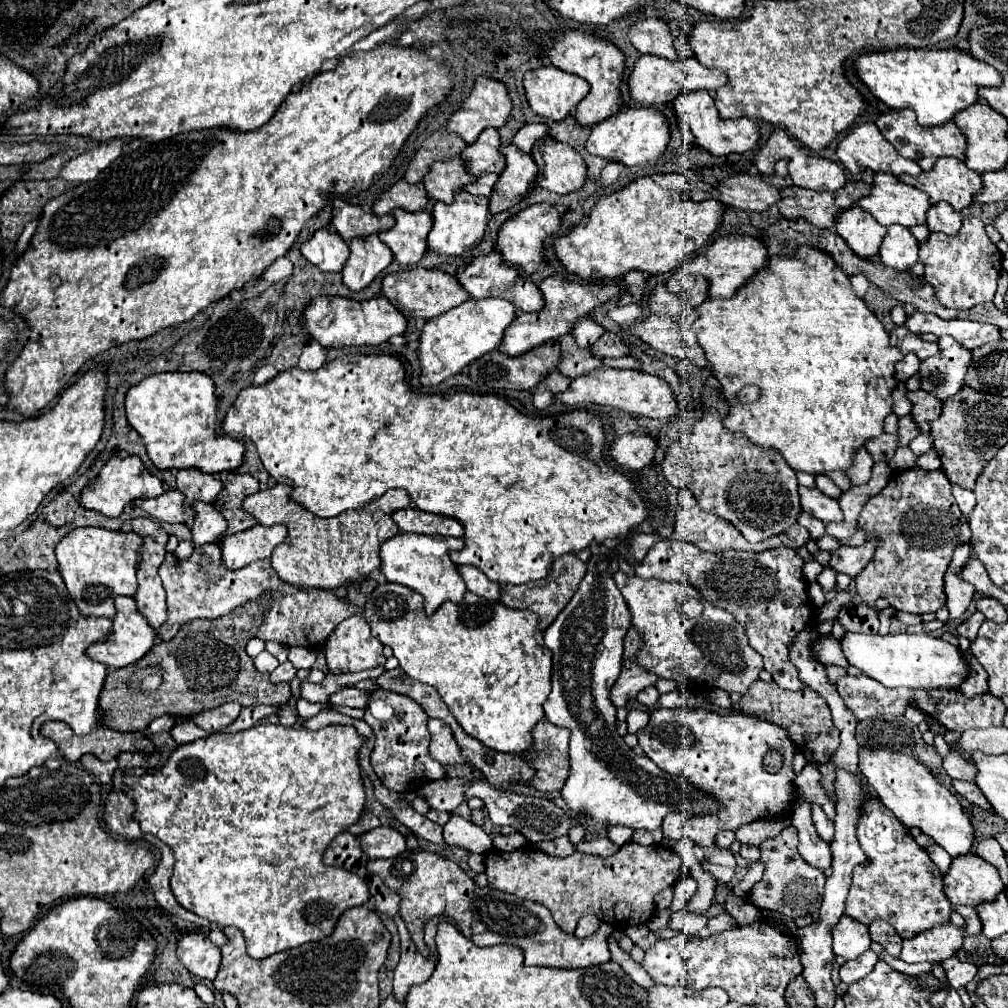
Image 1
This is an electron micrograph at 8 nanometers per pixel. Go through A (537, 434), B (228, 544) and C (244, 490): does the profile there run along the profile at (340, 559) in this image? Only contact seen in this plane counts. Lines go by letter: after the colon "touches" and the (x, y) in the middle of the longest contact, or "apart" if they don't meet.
A: touches (347, 509)
B: touches (284, 538)
C: touches (248, 511)

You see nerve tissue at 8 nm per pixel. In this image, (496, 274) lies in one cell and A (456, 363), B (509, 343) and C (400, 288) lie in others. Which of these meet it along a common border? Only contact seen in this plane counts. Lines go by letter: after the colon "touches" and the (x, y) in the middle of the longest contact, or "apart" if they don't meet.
A: touches (498, 297)
B: touches (539, 309)
C: touches (462, 286)

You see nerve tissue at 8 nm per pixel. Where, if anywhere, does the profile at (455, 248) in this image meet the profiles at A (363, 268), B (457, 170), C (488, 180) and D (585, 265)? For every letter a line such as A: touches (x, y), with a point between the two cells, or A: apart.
A: apart
B: touches (449, 203)
C: touches (474, 194)
D: apart

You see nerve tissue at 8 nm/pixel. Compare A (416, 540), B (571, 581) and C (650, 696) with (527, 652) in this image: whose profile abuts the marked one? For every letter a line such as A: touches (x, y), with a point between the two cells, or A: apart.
A: touches (418, 593)
B: touches (524, 609)
C: apart

